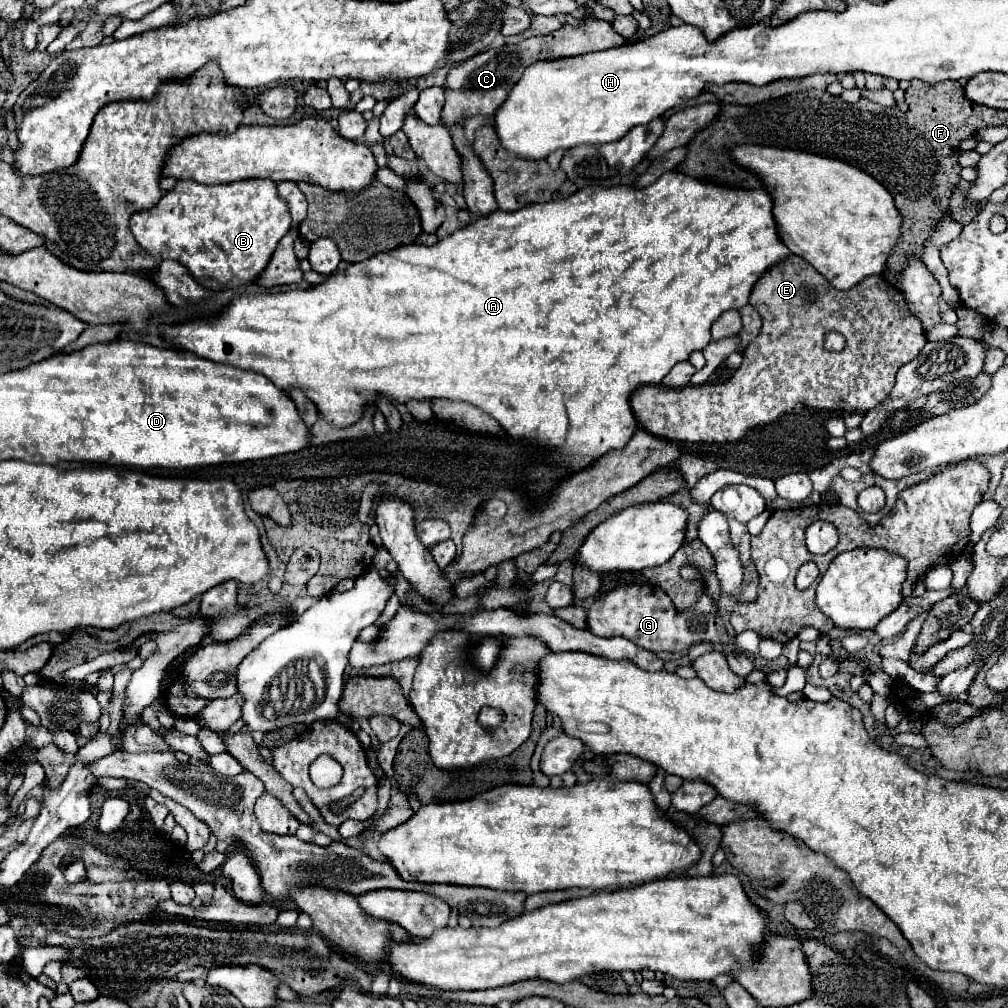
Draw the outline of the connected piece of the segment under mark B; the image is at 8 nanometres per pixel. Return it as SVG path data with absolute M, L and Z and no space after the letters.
M179 180L173 190L169 190L157 206L151 210L141 210L131 216L131 232L135 240L155 258L177 260L187 266L195 280L209 290L231 290L239 286L249 286L267 268L277 244L291 228L291 216L287 204L277 194L277 184L271 180L239 180L221 186L203 186L191 180Z

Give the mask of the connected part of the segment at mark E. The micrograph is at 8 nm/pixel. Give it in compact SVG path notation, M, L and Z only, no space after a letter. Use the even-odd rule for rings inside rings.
M795 254L775 268L769 268L763 278L759 278L759 282L753 286L749 304L759 312L763 326L753 342L745 348L743 364L735 376L723 384L683 386L677 390L645 384L631 394L633 414L649 432L673 442L733 444L739 442L749 430L791 414L799 402L815 410L867 414L889 396L897 370L911 362L927 342L925 330L921 322L911 316L903 292L885 276L869 276L853 290L843 292L833 288L807 260ZM829 332L839 332L845 336L847 344L841 352L831 352L825 348L825 336Z

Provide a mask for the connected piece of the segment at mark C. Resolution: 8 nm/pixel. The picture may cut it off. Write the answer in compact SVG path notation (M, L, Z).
M587 20L585 26L573 28L565 24L551 36L537 36L537 38L527 38L515 46L505 44L503 48L497 50L487 50L481 52L465 62L459 62L451 68L443 90L445 90L445 106L441 112L441 124L443 126L453 126L459 122L465 122L471 116L491 116L495 108L507 98L509 90L515 86L515 82L521 78L523 70L533 64L535 60L545 60L545 58L567 58L567 56L579 56L587 52L597 52L597 50L609 50L609 48L619 48L627 40L619 36L609 22L605 20Z

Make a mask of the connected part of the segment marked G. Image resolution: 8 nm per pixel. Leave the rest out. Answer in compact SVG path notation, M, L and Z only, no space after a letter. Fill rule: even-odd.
M653 586L615 588L591 604L587 614L587 628L595 636L603 636L603 638L611 638L611 636L629 638L637 646L651 652L681 652L699 642L713 642L713 644L719 642L719 644L733 644L737 650L745 654L759 654L759 642L761 642L761 636L751 630L741 632L737 636L729 636L707 590L697 600L695 606L677 612L671 598L659 588Z

